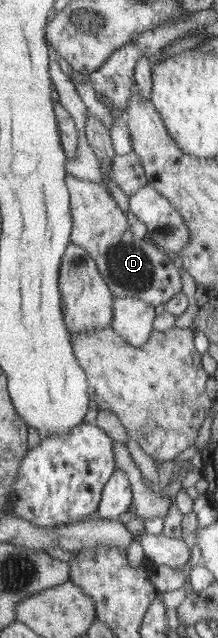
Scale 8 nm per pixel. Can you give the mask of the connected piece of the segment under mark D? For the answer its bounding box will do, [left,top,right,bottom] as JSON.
[65,174,181,306]

